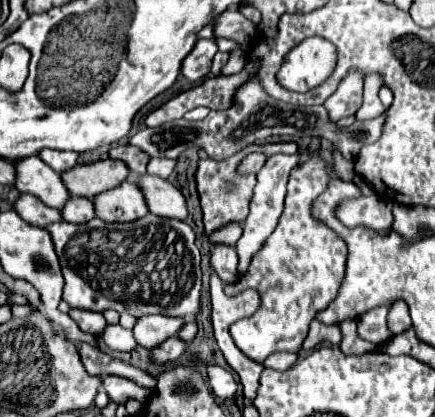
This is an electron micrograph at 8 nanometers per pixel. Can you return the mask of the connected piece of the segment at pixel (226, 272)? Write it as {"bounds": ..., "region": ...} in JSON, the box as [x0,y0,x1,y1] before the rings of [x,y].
{"bounds":[211,245,237,283],"region":[[[211,245],[211,267],[223,279],[223,283],[237,281],[237,251],[231,245]]]}

